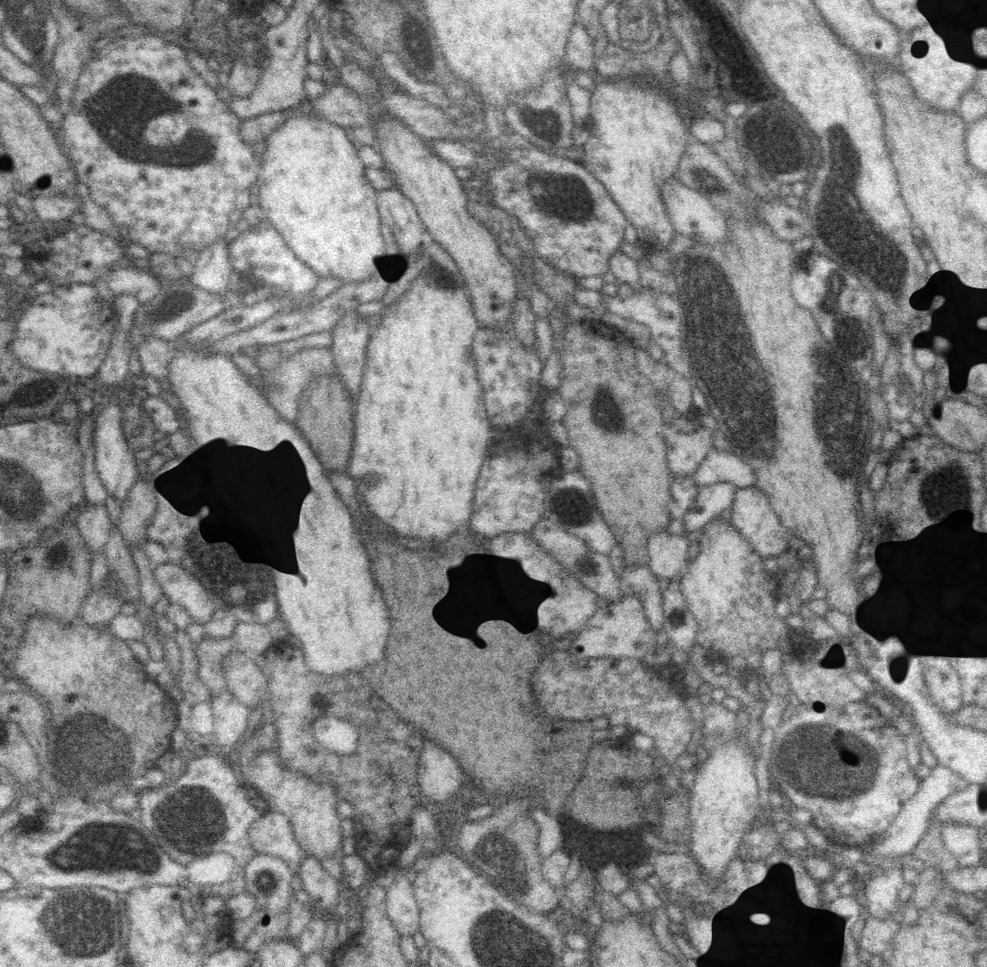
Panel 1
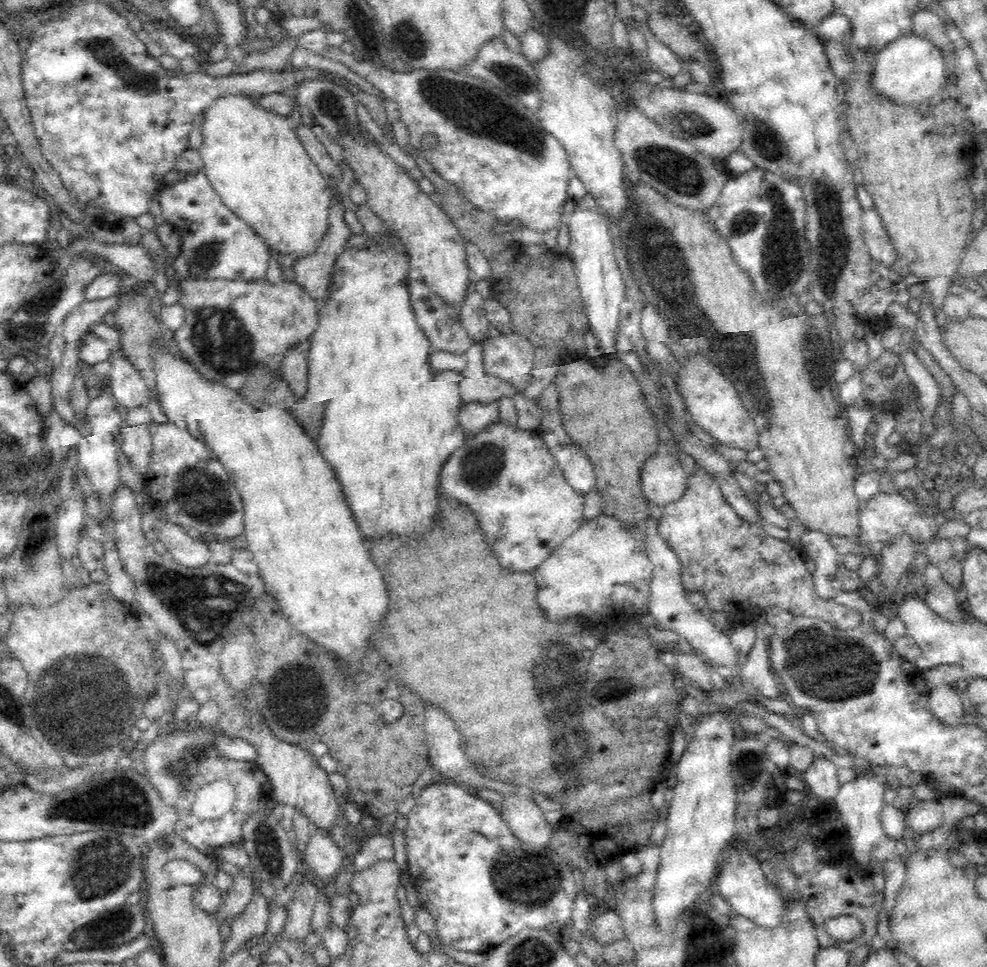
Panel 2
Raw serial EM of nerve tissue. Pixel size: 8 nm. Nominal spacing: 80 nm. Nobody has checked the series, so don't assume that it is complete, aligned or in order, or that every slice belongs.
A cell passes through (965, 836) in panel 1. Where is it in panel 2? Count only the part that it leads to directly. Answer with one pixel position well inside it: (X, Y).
(945, 703)

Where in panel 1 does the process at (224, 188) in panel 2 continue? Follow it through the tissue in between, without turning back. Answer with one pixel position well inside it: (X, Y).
(313, 189)

